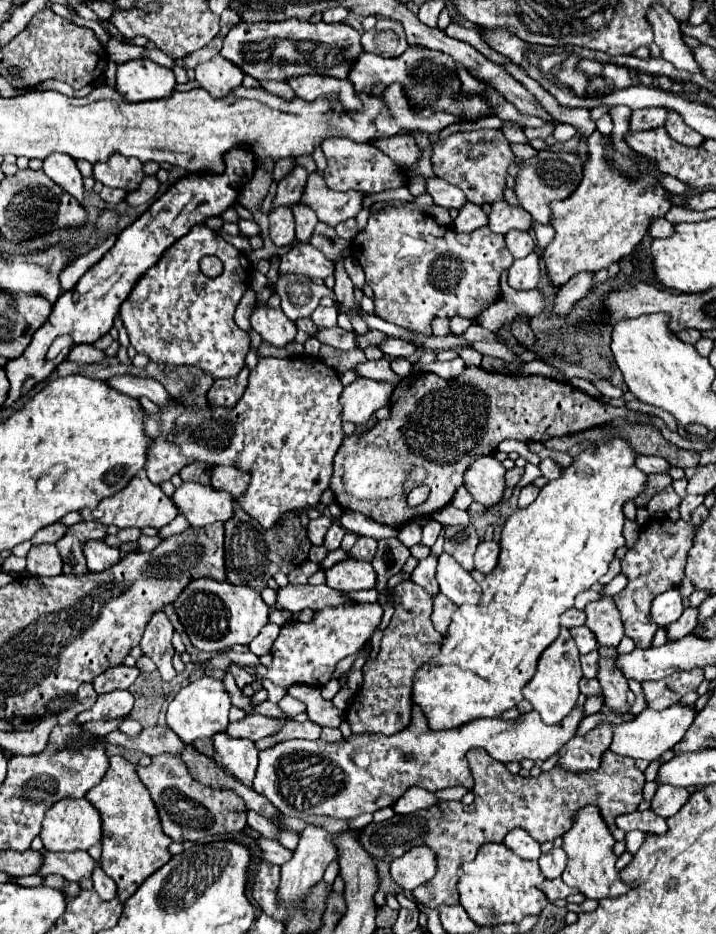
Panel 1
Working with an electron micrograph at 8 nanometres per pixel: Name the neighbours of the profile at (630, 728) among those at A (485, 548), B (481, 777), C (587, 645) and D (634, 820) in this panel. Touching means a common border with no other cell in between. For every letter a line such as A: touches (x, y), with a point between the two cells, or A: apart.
A: apart
B: touches (621, 754)
C: apart
D: apart

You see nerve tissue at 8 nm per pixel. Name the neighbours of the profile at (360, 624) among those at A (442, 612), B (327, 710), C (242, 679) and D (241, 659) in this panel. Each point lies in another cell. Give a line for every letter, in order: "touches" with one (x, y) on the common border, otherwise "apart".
A: apart
B: touches (305, 684)
C: touches (248, 672)
D: touches (252, 666)

